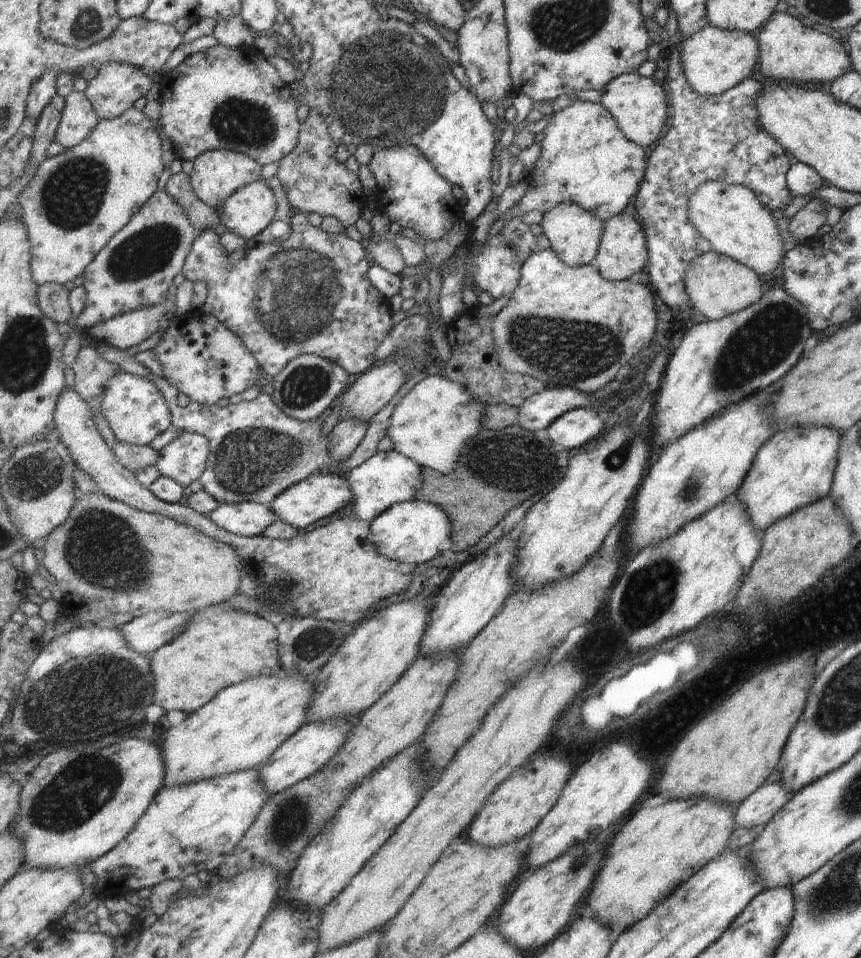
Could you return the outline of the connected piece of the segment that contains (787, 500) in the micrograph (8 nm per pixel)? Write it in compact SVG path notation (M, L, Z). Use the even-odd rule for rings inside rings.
M801 426L770 435L734 494L746 507L755 530L762 533L773 521L777 522L791 512L826 497L837 462L840 434L835 428Z

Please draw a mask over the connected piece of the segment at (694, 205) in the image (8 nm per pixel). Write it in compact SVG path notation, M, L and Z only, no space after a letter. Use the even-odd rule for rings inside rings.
M703 182L695 196L691 197L689 220L695 224L699 234L710 243L711 251L727 254L729 258L751 267L755 274L770 274L783 260L785 250L776 220L769 210L763 208L759 198L747 187Z

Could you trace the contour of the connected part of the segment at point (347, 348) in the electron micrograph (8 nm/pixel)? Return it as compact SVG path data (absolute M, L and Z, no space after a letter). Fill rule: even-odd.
M296 212L295 218L293 218L293 222L291 222L291 227L294 229L287 242L283 242L283 244L255 244L254 247L245 250L244 257L236 264L233 264L233 262L229 260L229 254L227 254L223 246L222 237L219 237L219 234L215 232L213 227L207 228L207 230L199 230L190 256L187 257L183 274L185 278L194 283L201 281L207 284L207 288L209 288L208 299L203 306L203 310L207 314L215 315L221 322L225 323L235 334L238 334L243 339L247 348L255 355L255 358L258 358L259 364L262 366L267 378L277 377L278 374L281 374L283 369L298 356L303 354L317 354L317 356L336 362L356 379L378 363L375 359L377 346L379 346L379 344L391 334L391 330L393 330L391 308L385 306L385 304L387 304L387 298L385 298L382 291L375 288L374 283L371 282L368 275L370 267L373 265L371 256L363 245L364 241L357 242L357 240L352 240L345 233L327 234L327 231L321 230L320 226L316 227L309 224L309 218L306 213Z

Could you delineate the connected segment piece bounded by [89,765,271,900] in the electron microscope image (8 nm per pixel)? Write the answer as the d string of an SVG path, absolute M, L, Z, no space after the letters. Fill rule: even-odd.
M262 766L209 778L203 782L191 782L185 786L161 788L153 804L135 826L135 830L110 853L90 864L90 871L97 878L97 882L93 885L96 898L121 900L122 896L129 892L153 888L167 880L185 880L189 874L199 874L206 868L209 870L221 868L226 858L235 852L239 842L255 824L263 806L269 802L271 795L267 792L267 788L263 788L263 781L259 778Z

